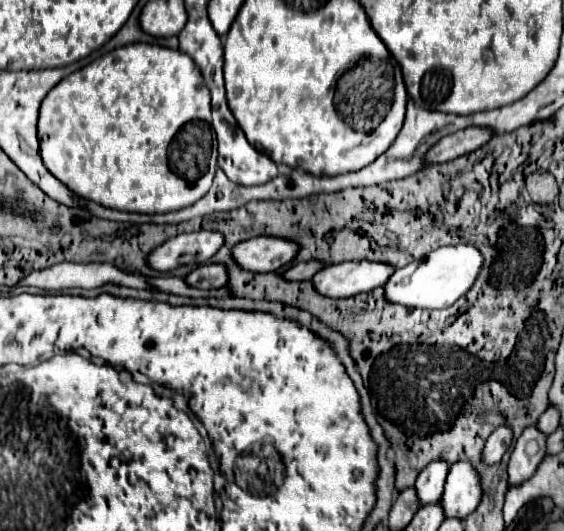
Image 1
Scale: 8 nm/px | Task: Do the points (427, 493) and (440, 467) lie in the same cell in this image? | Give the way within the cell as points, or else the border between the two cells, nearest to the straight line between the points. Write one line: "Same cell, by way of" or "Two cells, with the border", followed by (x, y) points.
Same cell, by way of (434, 480)

